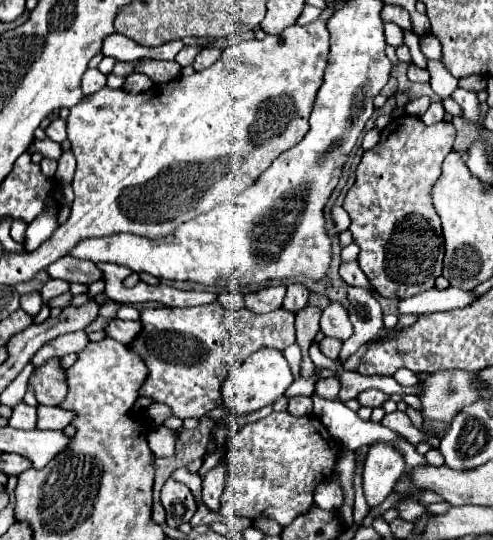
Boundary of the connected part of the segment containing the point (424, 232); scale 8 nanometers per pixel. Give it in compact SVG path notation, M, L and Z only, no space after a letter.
M400 115L392 119L390 125L380 133L378 145L364 151L362 155L362 161L356 169L356 183L348 189L342 207L348 211L352 219L350 233L354 237L354 243L360 247L358 263L382 297L406 299L418 295L422 291L432 289L436 277L442 275L444 237L440 217L432 207L430 187L440 177L442 161L452 151L454 139L456 129L448 121L424 125L418 117Z

